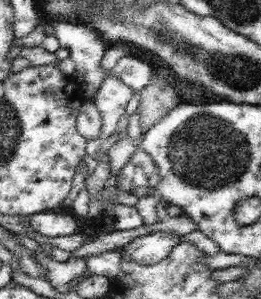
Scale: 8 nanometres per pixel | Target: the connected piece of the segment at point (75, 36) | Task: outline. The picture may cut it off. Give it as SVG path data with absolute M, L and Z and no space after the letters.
M55 22L55 36L61 47L70 52L70 58L77 66L76 75L83 83L89 82L96 88L101 85L103 71L99 68L105 56L106 45L97 32L82 24Z

